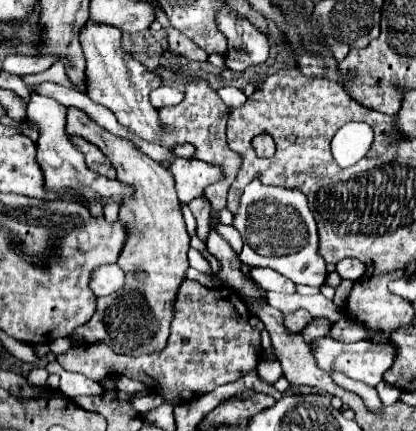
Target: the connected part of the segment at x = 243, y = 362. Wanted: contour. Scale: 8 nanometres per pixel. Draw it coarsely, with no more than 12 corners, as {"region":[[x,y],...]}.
{"region":[[184,279],[168,345],[72,347],[58,363],[192,399],[252,371],[260,331],[232,289]]}

